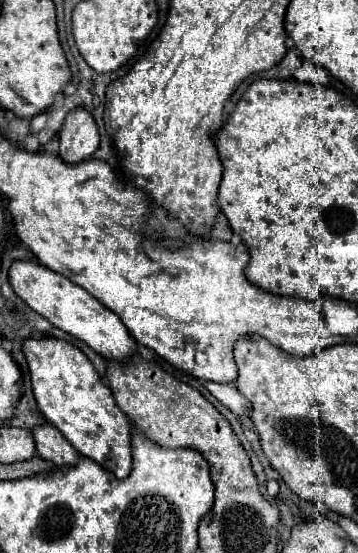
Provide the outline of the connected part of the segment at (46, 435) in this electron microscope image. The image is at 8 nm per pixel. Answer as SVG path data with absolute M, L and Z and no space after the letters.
M49 423L37 425L31 433L35 439L37 455L41 459L53 461L55 465L75 465L77 463L79 453L69 441L65 441L65 449L63 449L63 435L53 425Z

